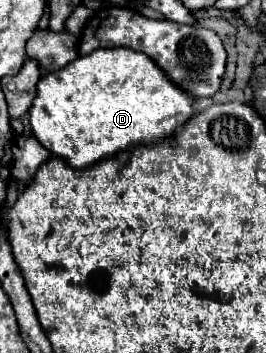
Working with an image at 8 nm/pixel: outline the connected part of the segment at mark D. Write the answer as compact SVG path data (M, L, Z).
M120 46L98 48L88 56L80 56L62 70L44 76L36 88L38 94L30 108L34 136L42 142L42 146L64 158L72 168L88 168L100 160L116 156L132 144L158 144L194 116L194 98L174 86L150 56Z

